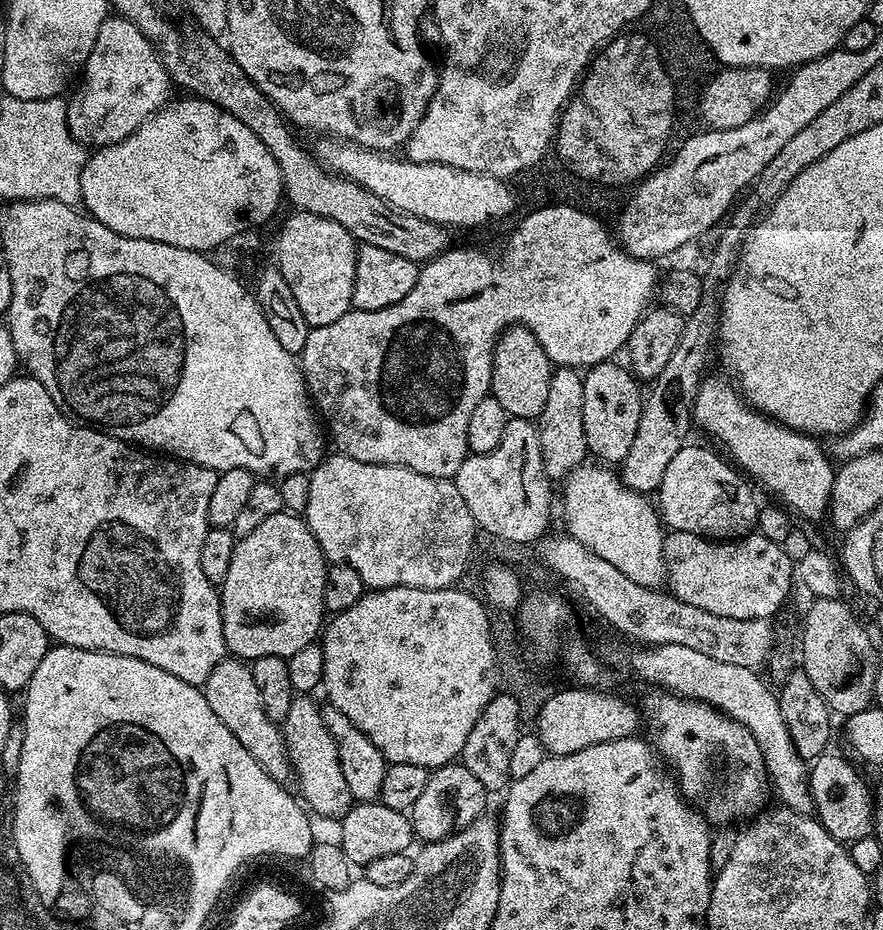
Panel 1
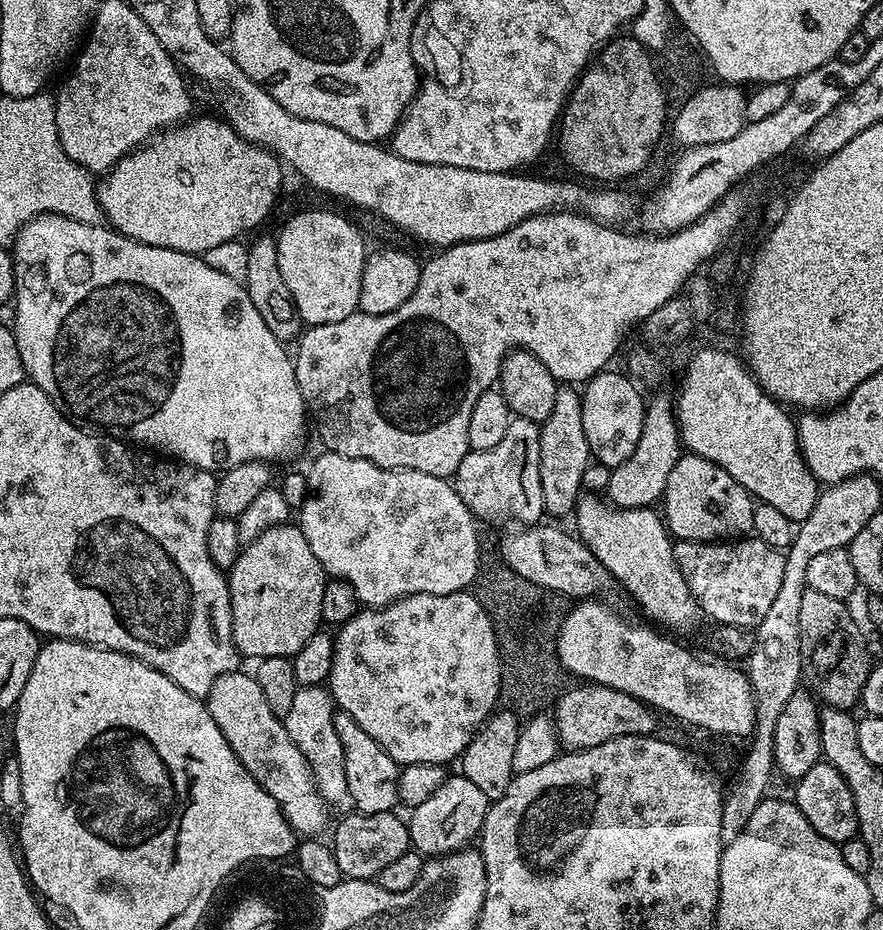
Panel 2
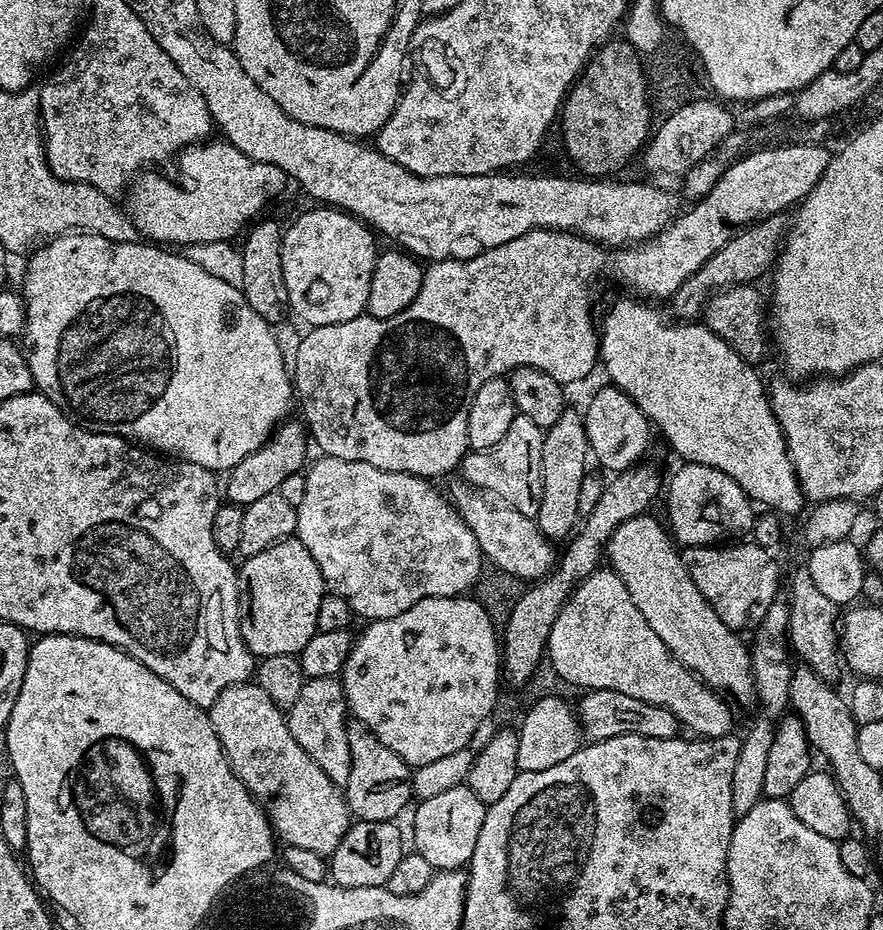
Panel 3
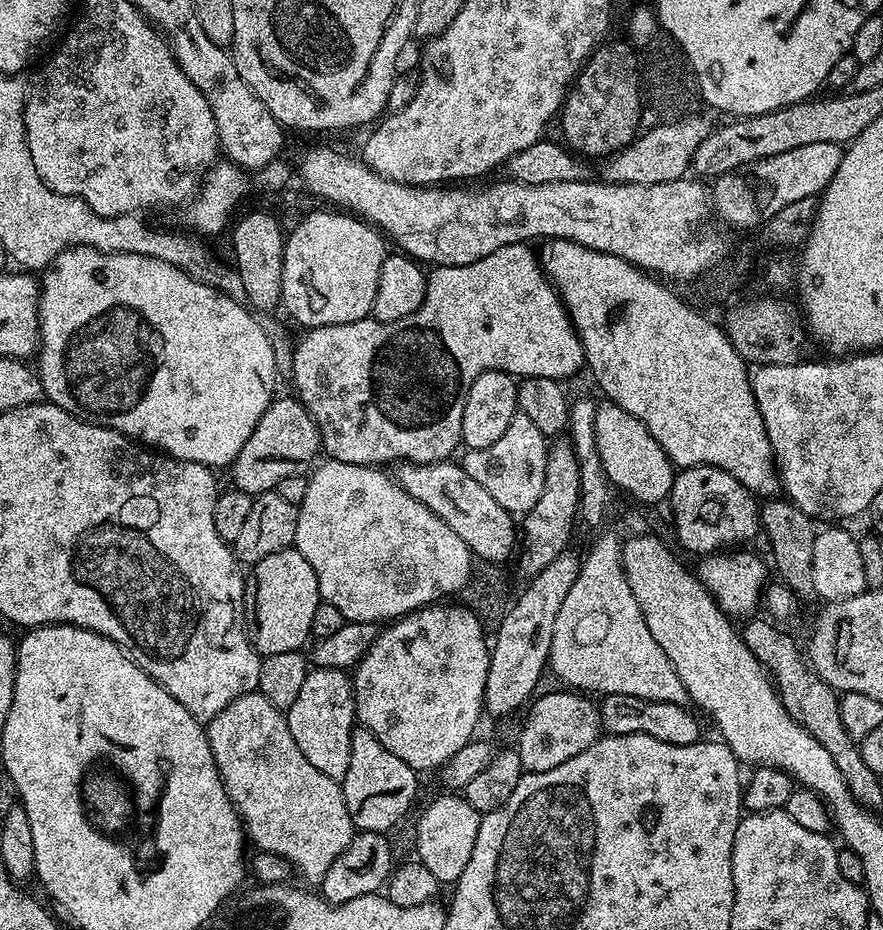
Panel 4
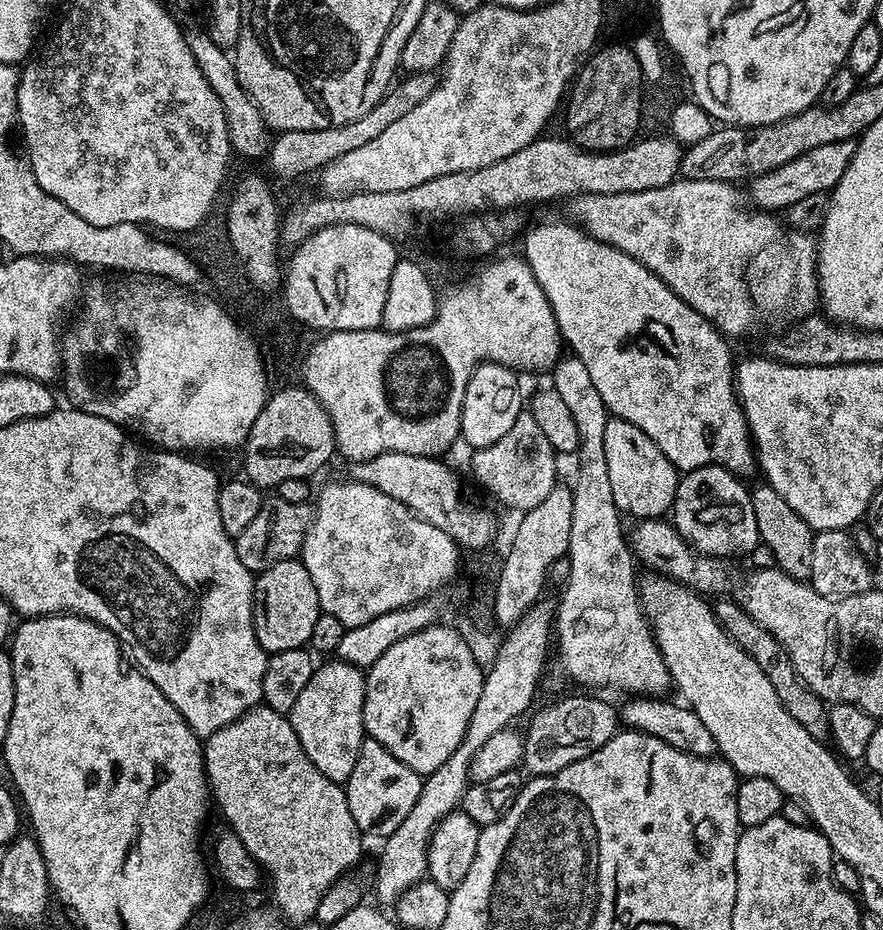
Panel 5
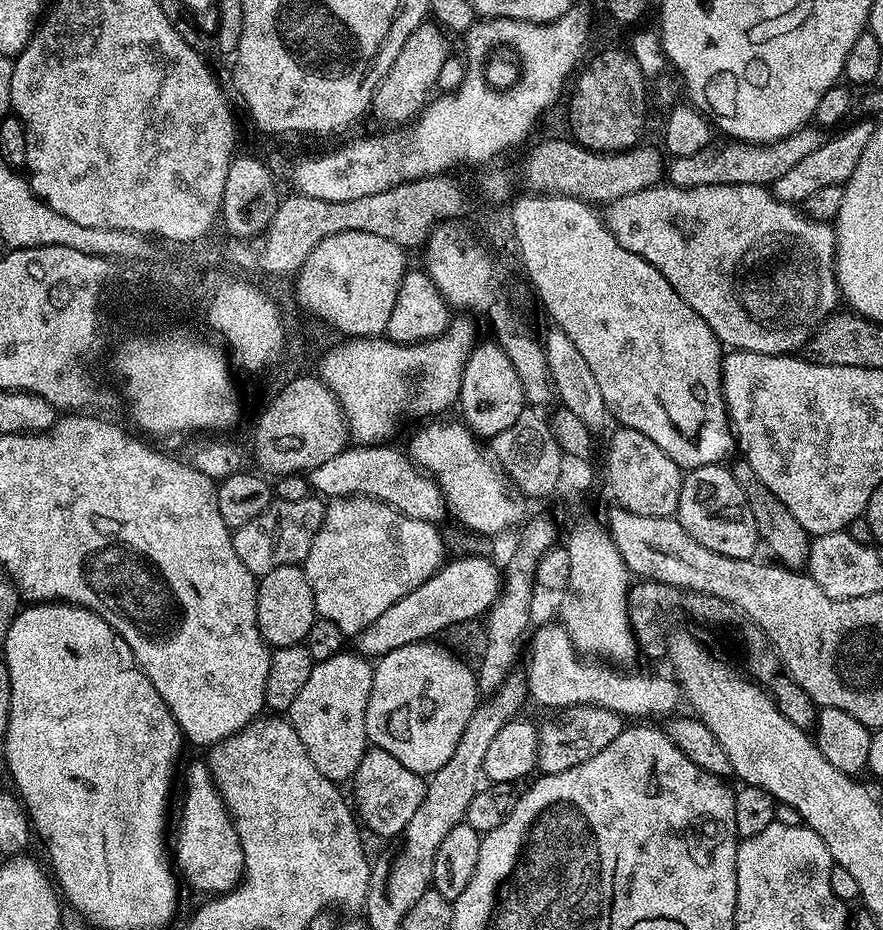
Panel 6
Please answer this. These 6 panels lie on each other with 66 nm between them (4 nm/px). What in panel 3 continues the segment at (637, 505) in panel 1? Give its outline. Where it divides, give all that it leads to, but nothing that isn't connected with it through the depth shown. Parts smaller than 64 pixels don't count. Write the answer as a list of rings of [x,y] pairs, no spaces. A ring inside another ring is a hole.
[[[652,514],[635,516],[622,522],[622,526],[613,530],[606,545],[607,563],[612,571],[618,574],[618,578],[622,578],[626,590],[630,590],[630,598],[634,606],[642,610],[642,618],[650,622],[650,630],[654,630],[654,634],[658,634],[658,638],[666,642],[668,649],[680,662],[685,664],[694,675],[700,677],[709,688],[715,688],[727,694],[737,705],[738,703],[751,705],[756,694],[756,680],[752,677],[752,654],[749,645],[745,641],[743,644],[732,633],[733,625],[727,620],[718,618],[710,602],[702,598],[702,590],[694,586],[694,578],[690,578],[681,549],[674,543],[669,529],[661,521],[660,524]]]

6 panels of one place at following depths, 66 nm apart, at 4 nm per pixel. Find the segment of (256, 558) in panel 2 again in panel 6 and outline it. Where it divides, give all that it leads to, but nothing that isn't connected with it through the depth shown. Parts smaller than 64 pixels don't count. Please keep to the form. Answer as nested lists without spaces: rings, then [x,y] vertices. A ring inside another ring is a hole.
[[[298,564],[278,566],[278,570],[270,570],[270,574],[259,577],[256,585],[256,609],[258,630],[265,644],[273,649],[303,644],[310,626],[314,626],[318,619],[314,606],[314,590],[303,567]]]

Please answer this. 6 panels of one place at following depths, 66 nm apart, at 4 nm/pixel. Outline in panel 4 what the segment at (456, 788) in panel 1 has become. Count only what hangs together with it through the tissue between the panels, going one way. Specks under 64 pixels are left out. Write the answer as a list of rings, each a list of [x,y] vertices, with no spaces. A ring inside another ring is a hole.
[[[444,794],[432,801],[428,809],[420,816],[416,824],[416,852],[421,864],[434,874],[442,886],[455,885],[470,862],[470,853],[474,851],[474,841],[478,838],[478,826],[481,813],[460,794]]]

